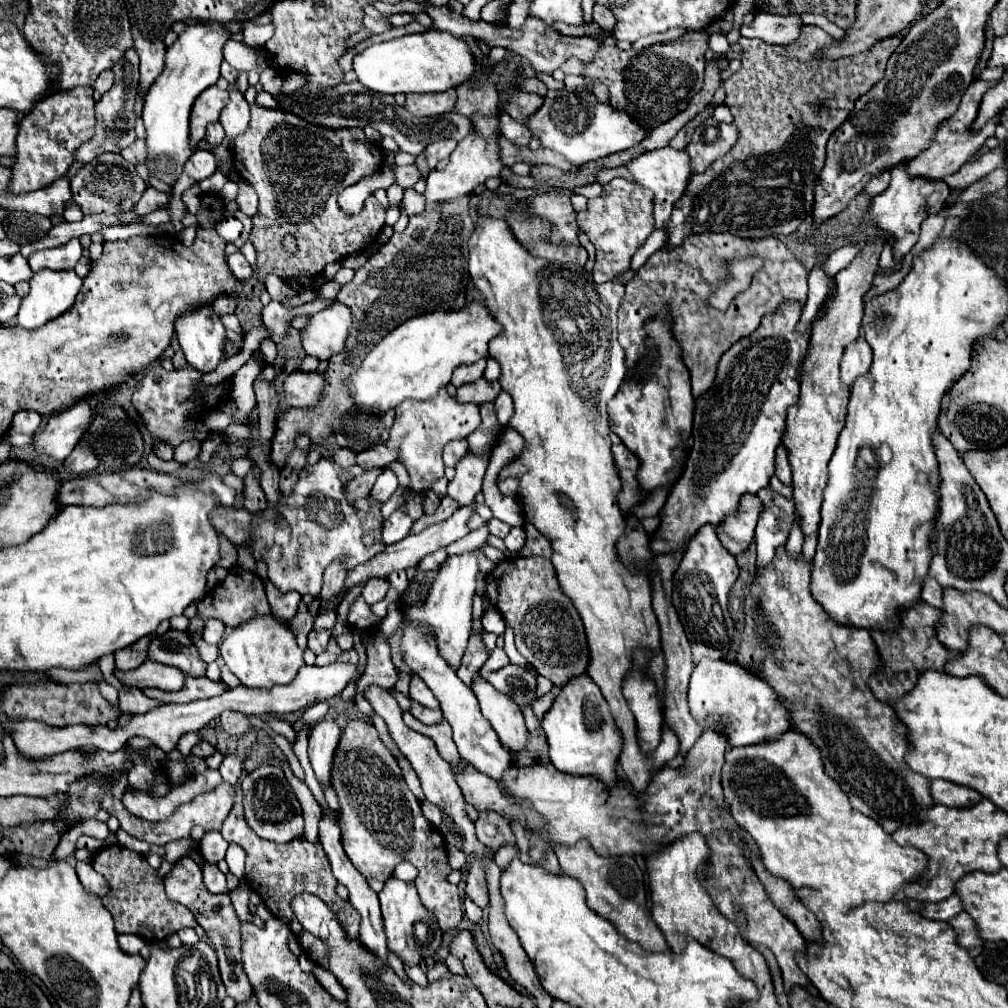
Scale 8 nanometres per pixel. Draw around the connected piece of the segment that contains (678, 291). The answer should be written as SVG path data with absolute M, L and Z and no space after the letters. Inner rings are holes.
M703 232L691 236L681 246L671 250L657 250L625 284L625 296L619 306L619 344L625 350L625 366L627 376L631 380L637 376L641 358L647 356L647 332L645 324L659 316L661 312L671 316L671 332L673 338L681 346L683 362L691 374L693 396L701 398L711 386L717 376L719 358L741 338L753 334L761 318L765 314L773 314L781 304L787 302L807 302L807 272L801 262L795 260L791 250L777 238L765 240L749 240L739 238L729 232ZM759 256L763 260L763 268L753 274L751 286L741 292L729 310L721 312L709 308L707 298L713 294L717 284L729 280L729 264L733 260Z

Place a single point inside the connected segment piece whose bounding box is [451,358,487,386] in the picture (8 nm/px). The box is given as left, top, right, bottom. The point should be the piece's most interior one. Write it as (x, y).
(468, 372)

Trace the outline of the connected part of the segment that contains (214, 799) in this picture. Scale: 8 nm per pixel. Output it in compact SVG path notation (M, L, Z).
M221 782L221 784L215 786L213 790L207 790L207 792L197 794L191 802L177 806L177 810L175 810L169 818L165 818L165 820L161 820L161 822L149 822L149 820L143 820L143 818L131 814L131 812L123 806L123 800L121 800L121 798L115 798L115 796L109 796L109 794L107 794L107 796L101 794L99 804L101 804L101 808L103 808L105 812L109 812L109 816L115 816L115 818L119 820L121 828L123 828L127 834L131 834L131 836L135 836L135 838L139 838L139 840L143 840L143 842L147 842L147 844L151 844L151 846L165 846L167 842L189 838L189 832L191 832L193 826L201 826L201 828L207 830L207 832L209 832L209 830L219 830L221 824L223 824L223 820L227 818L229 810L233 808L233 800L235 800L235 786L229 784L229 782Z

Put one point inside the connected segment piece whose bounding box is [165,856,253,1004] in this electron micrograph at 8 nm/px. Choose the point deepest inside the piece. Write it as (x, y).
(184, 884)

